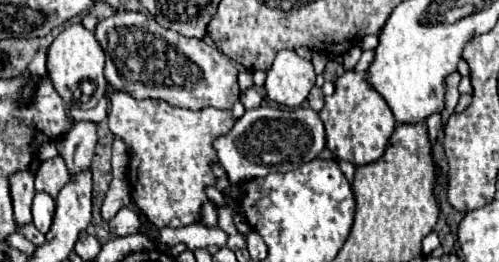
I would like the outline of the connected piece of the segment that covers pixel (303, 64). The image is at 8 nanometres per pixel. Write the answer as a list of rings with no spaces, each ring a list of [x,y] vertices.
[[[280,51],[266,77],[266,93],[284,107],[300,107],[314,87],[314,67],[296,51]]]

